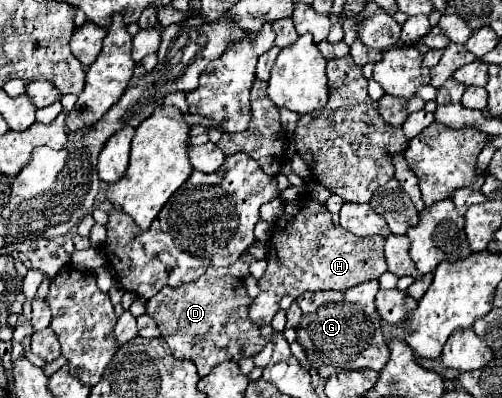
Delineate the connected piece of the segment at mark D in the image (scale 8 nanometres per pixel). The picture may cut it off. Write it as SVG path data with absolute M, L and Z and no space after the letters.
M209 267L197 281L183 283L181 287L163 287L153 299L147 301L147 315L155 319L161 337L167 341L171 353L177 359L189 359L199 369L199 375L205 377L215 365L223 361L239 361L241 357L253 357L265 347L265 339L259 335L259 327L249 319L247 307L251 299L245 291L241 279L229 275L227 267Z

